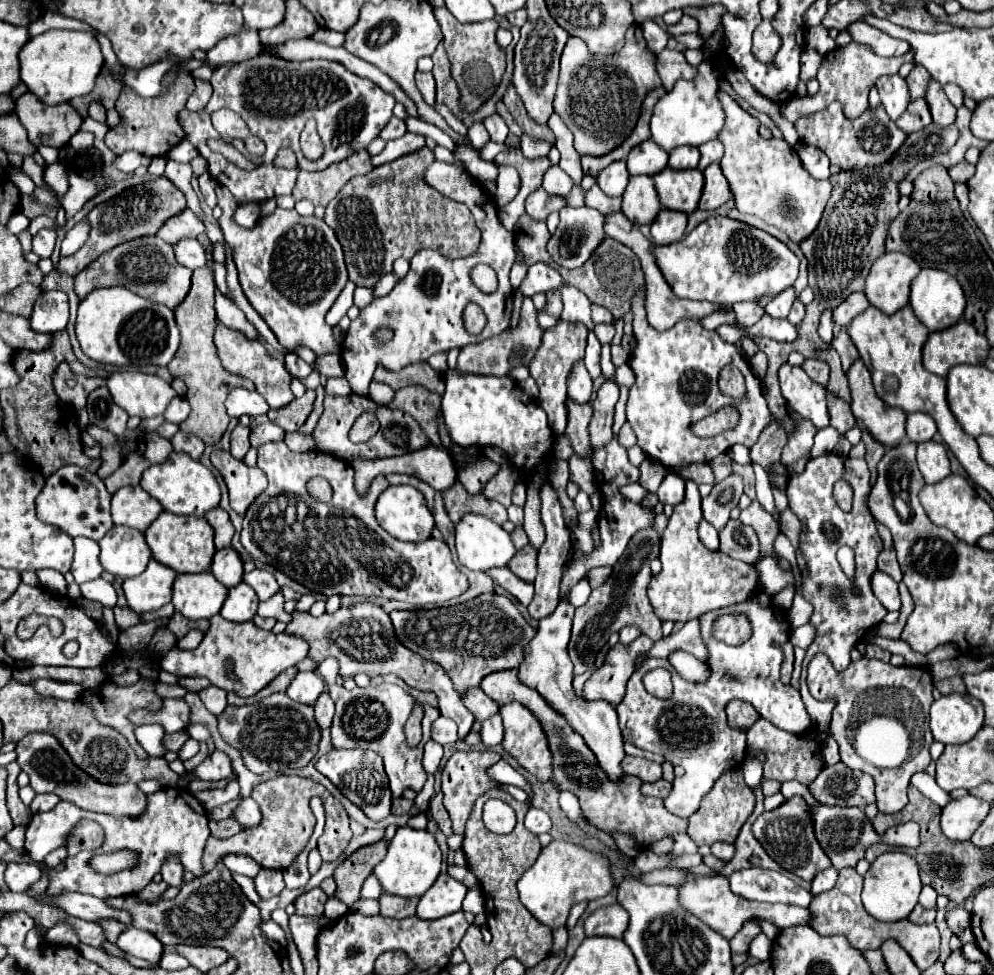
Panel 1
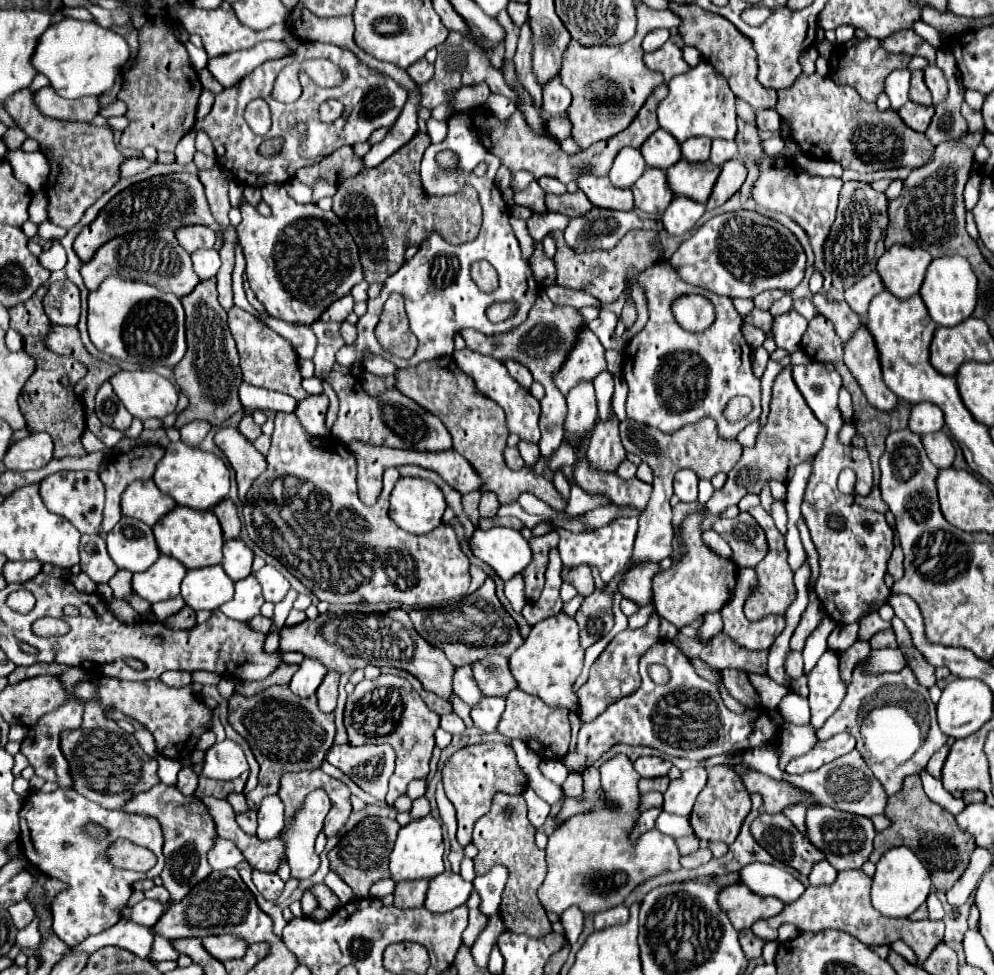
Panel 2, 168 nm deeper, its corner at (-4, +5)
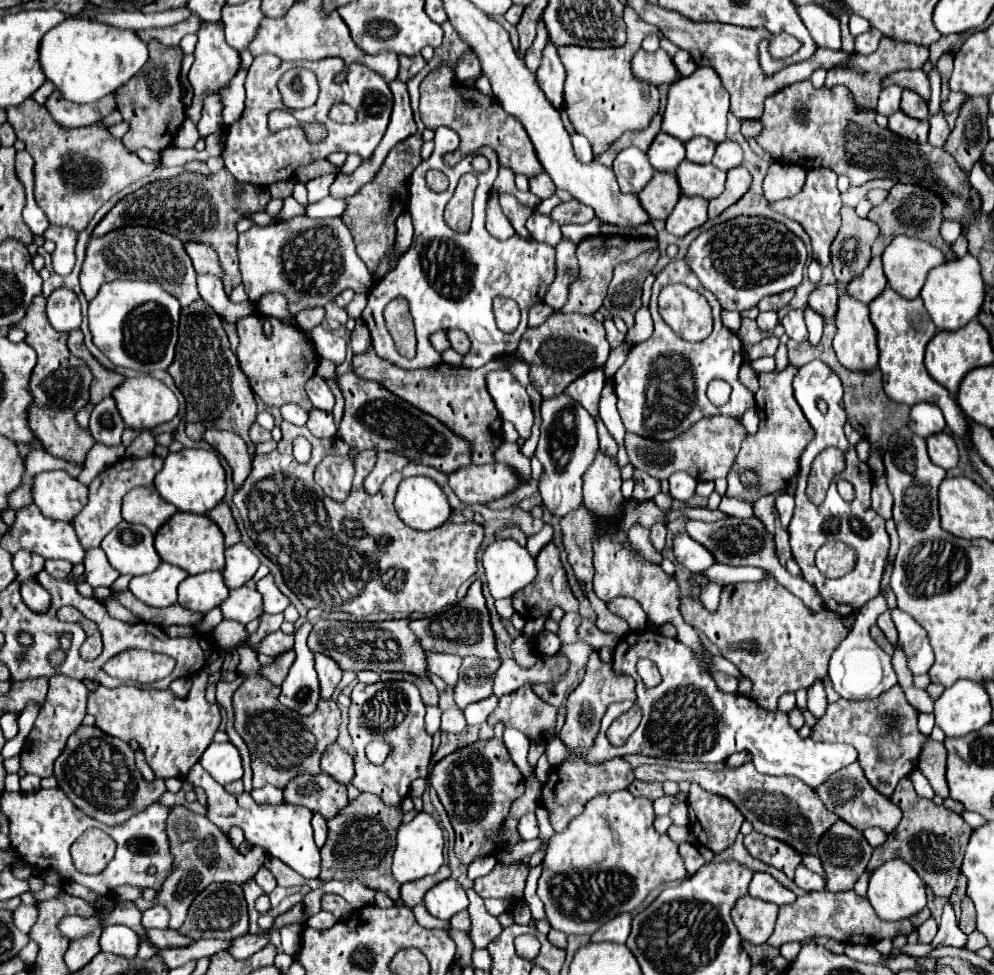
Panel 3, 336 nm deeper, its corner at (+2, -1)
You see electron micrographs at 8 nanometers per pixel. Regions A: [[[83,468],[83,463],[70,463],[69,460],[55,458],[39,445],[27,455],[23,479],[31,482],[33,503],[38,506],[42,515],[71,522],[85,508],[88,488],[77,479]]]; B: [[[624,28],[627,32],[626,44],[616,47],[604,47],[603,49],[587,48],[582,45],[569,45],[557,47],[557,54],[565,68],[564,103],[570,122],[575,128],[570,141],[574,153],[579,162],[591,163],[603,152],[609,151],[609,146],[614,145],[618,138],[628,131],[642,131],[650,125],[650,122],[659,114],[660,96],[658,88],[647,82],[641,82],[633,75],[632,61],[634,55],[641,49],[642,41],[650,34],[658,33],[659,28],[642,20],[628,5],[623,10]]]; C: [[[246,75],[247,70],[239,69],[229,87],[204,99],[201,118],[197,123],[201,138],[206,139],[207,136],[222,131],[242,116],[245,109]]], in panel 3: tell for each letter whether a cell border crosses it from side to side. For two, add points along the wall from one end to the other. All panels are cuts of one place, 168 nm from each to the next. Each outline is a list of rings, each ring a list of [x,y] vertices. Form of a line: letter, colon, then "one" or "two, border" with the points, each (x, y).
A: two, border (76, 479), (65, 471), (53, 469), (40, 471), (31, 482)
B: two, border (575, 131), (586, 138), (595, 157)
C: two, border (219, 93), (223, 105), (222, 122), (225, 126)

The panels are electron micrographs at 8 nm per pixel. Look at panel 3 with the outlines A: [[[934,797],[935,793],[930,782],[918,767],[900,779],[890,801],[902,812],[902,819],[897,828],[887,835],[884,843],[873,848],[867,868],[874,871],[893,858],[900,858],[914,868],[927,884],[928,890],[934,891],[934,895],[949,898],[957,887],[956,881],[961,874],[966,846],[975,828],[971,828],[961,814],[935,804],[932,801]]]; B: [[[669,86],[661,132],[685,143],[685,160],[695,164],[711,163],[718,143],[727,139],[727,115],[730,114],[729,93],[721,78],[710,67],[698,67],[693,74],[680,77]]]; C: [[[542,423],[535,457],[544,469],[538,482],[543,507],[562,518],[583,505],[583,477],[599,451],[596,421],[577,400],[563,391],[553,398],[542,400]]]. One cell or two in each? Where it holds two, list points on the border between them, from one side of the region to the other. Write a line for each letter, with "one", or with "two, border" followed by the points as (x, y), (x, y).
A: two, border (908, 776), (913, 788), (922, 797), (931, 800)
B: two, border (684, 142), (694, 136), (701, 135), (717, 143)
C: one

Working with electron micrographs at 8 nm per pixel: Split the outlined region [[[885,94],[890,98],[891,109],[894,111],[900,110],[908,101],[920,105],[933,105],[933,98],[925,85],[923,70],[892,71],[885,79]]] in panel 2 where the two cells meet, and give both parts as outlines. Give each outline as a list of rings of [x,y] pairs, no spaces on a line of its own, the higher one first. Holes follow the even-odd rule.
[[[908,69],[892,71],[885,79],[885,94],[891,102],[891,109],[900,110],[900,107],[910,101],[911,72]]]
[[[923,70],[911,72],[910,101],[920,105],[933,105],[933,98],[925,85]]]

